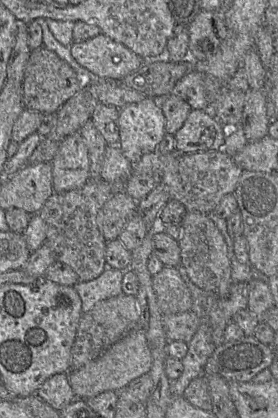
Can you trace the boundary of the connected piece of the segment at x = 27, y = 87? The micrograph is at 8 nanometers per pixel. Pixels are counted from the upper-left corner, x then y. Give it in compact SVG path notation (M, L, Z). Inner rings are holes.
M45 47L31 50L25 67L22 96L24 108L41 114L56 113L70 97L82 88L81 79L74 69L55 52Z

